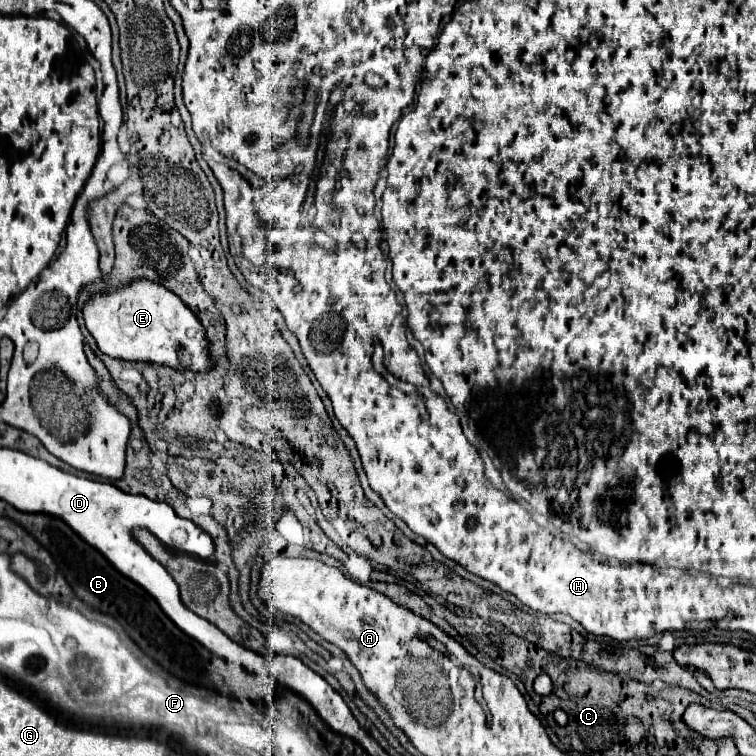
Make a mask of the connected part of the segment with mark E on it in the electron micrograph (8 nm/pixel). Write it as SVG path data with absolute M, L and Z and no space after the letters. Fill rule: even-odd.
M138 280L112 294L94 296L92 302L84 306L84 320L98 348L112 358L164 364L174 370L190 370L196 374L210 374L216 366L212 342L198 316L194 316L174 292L156 282Z

